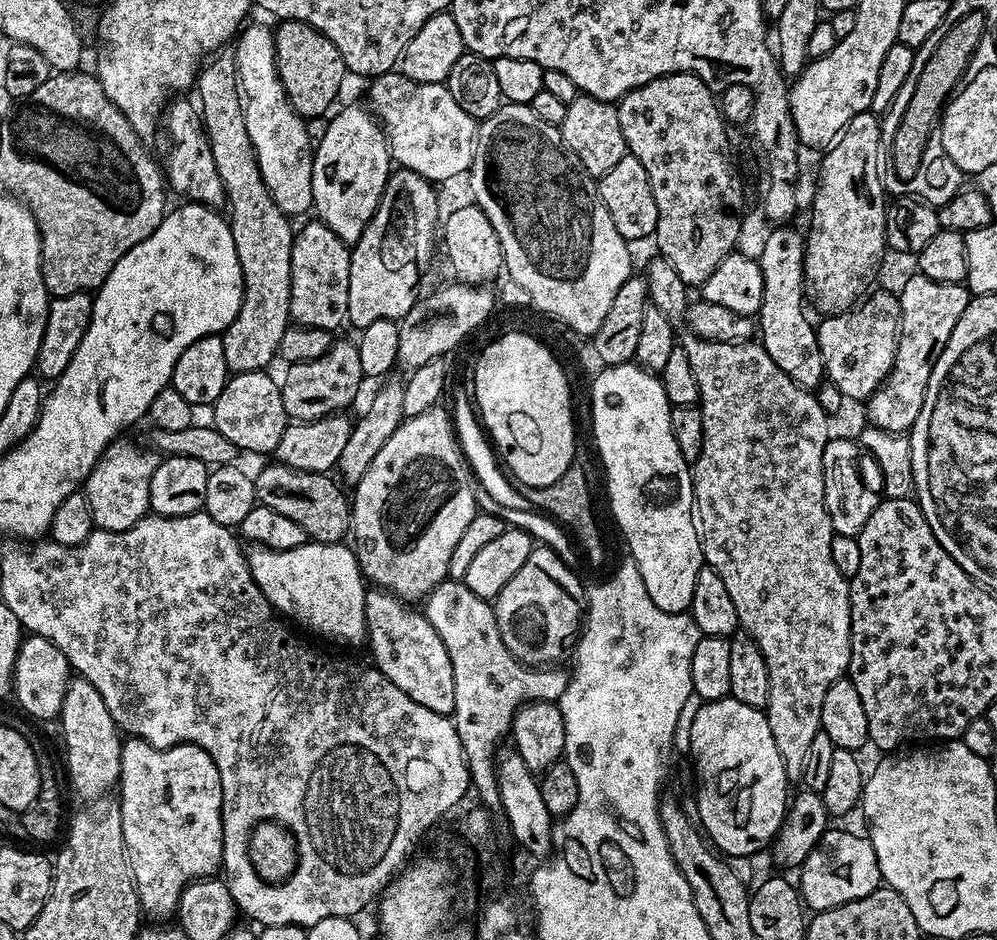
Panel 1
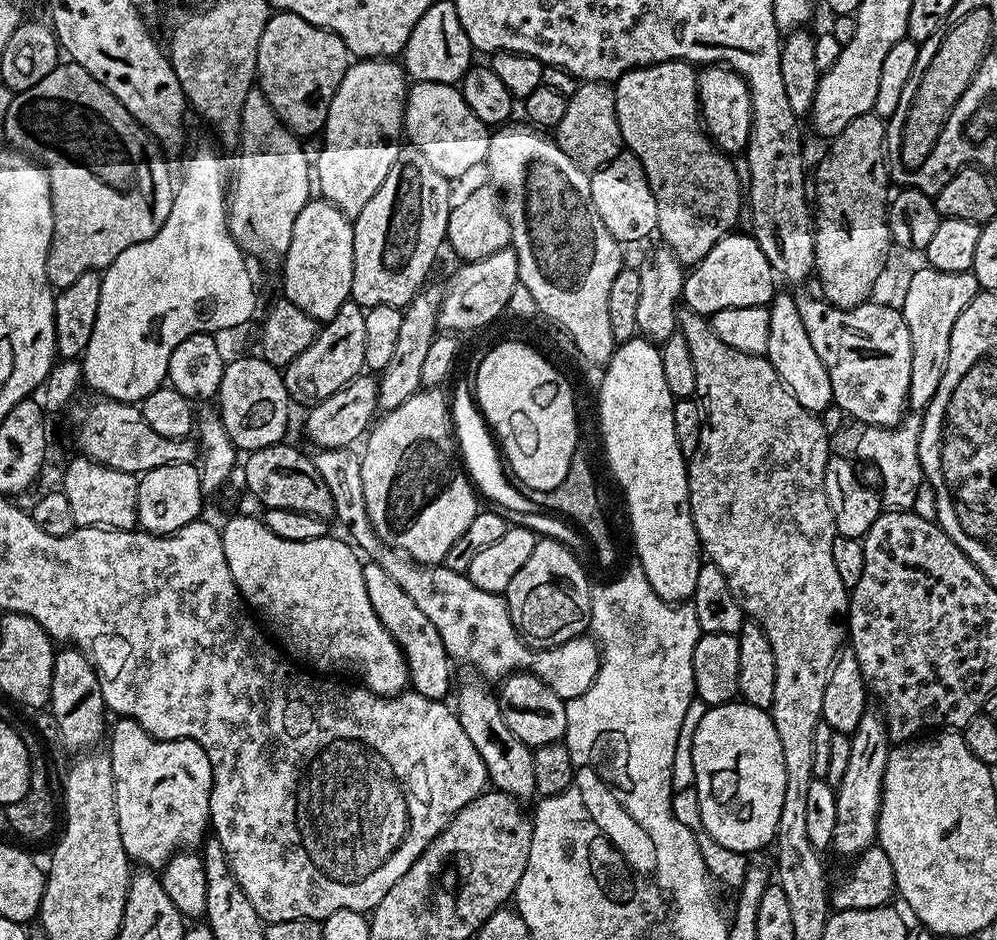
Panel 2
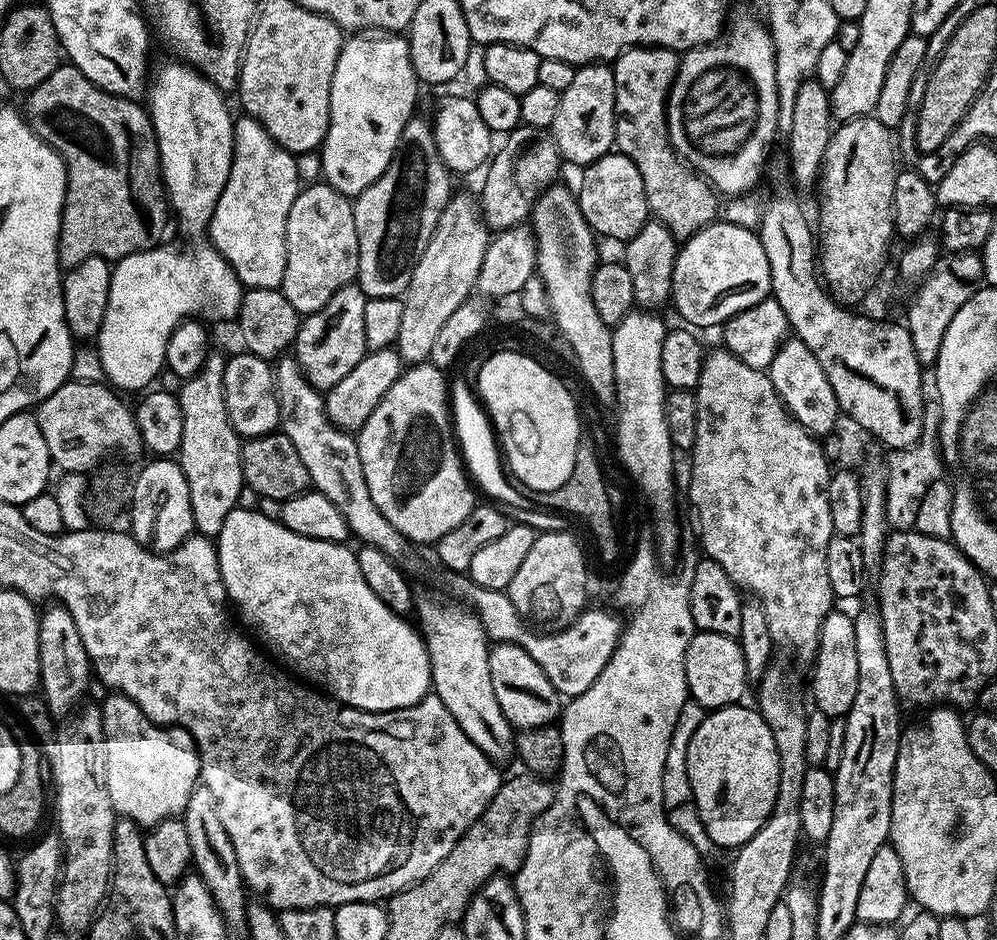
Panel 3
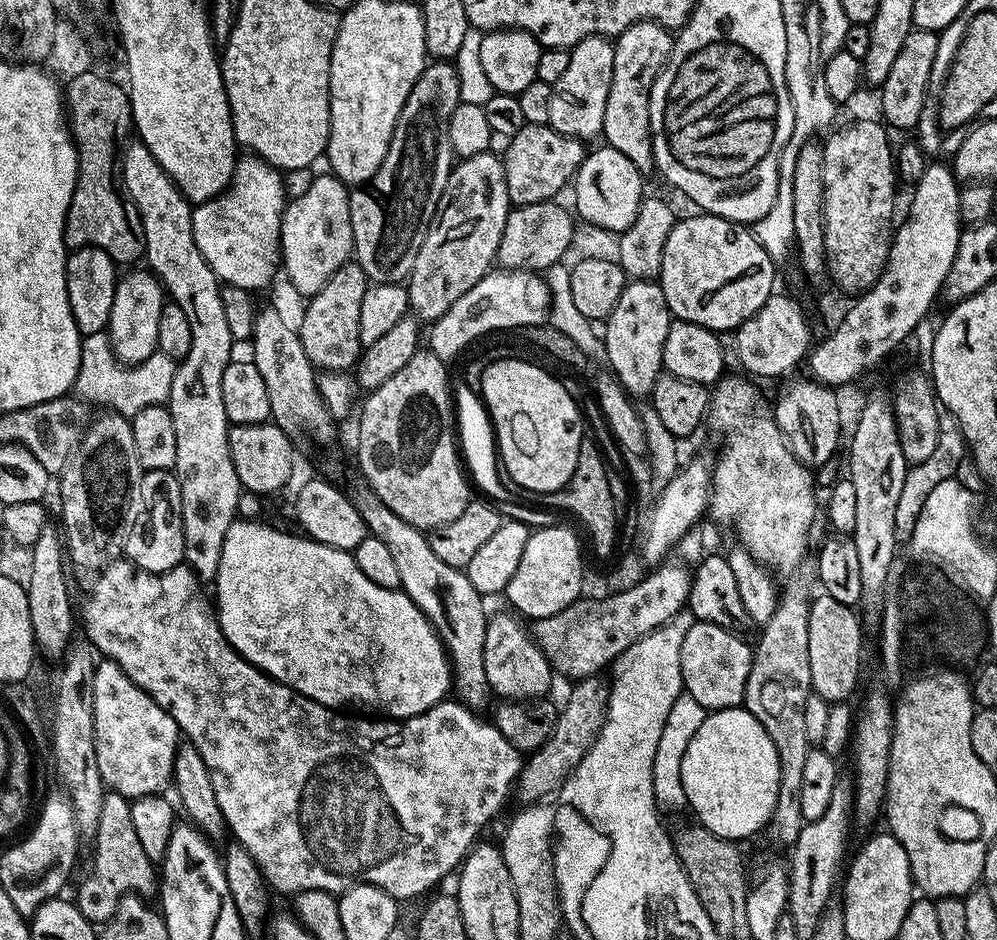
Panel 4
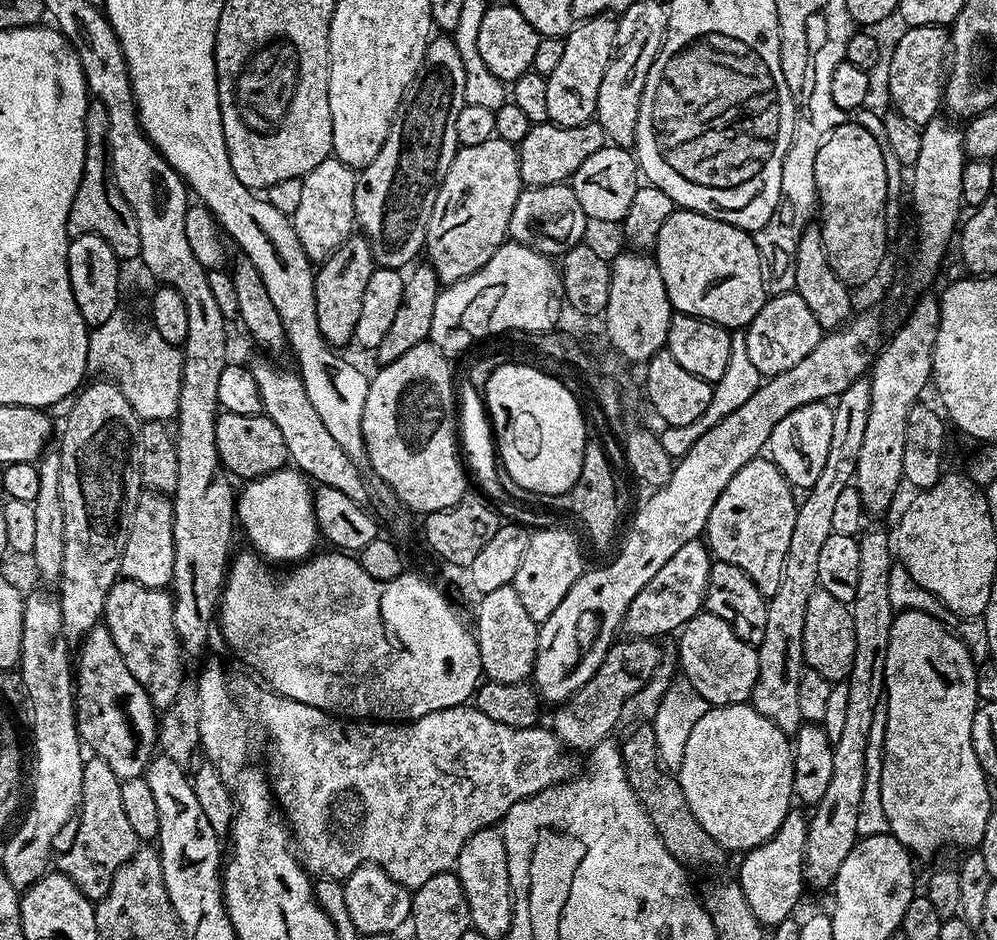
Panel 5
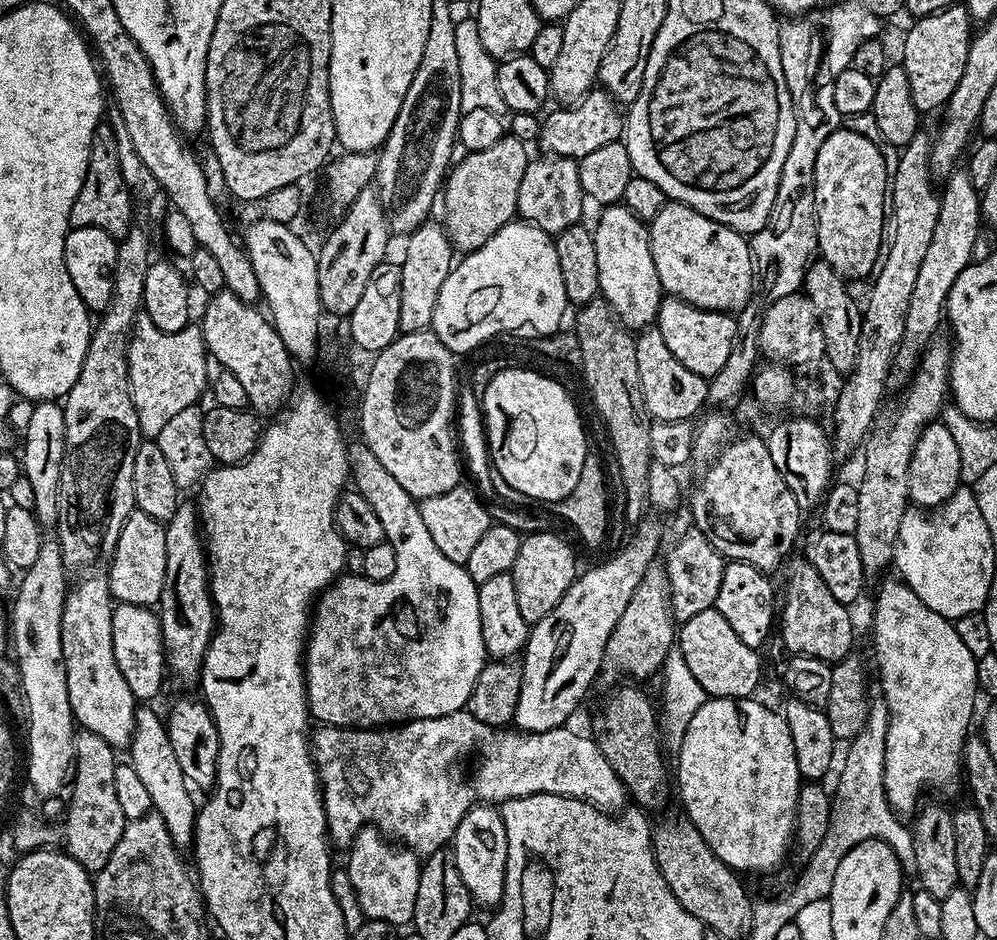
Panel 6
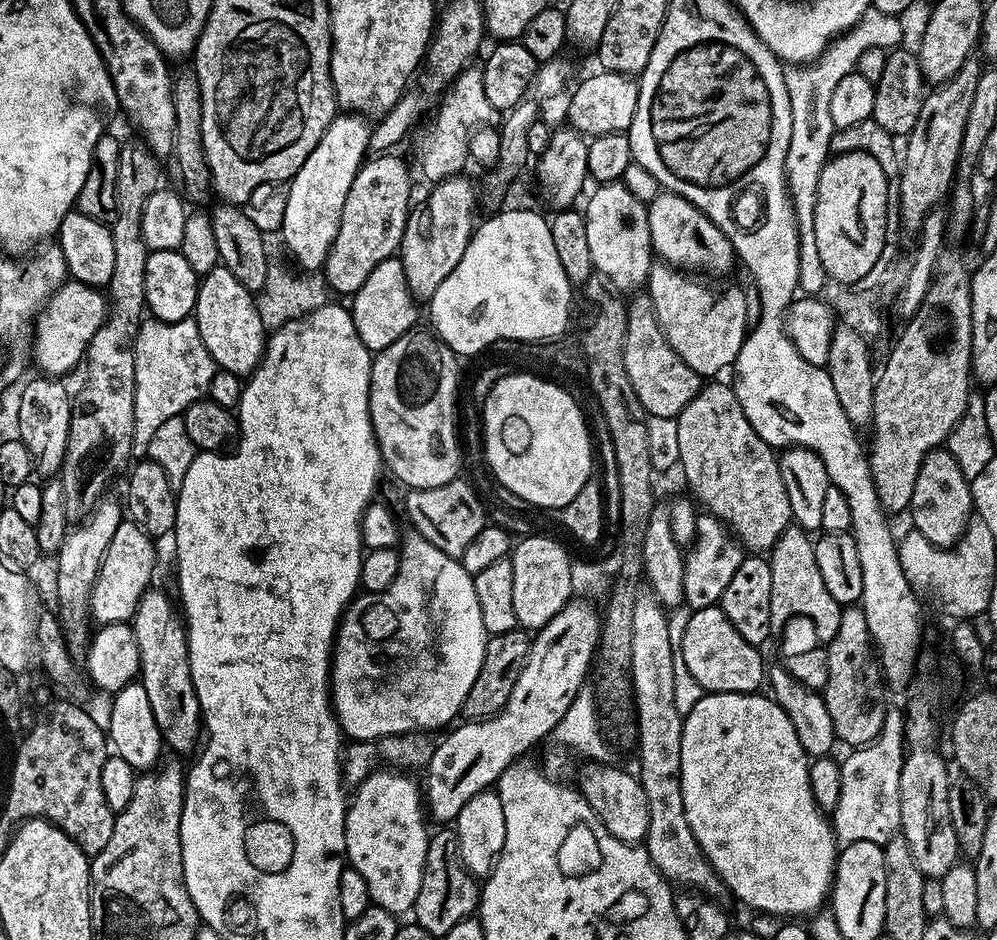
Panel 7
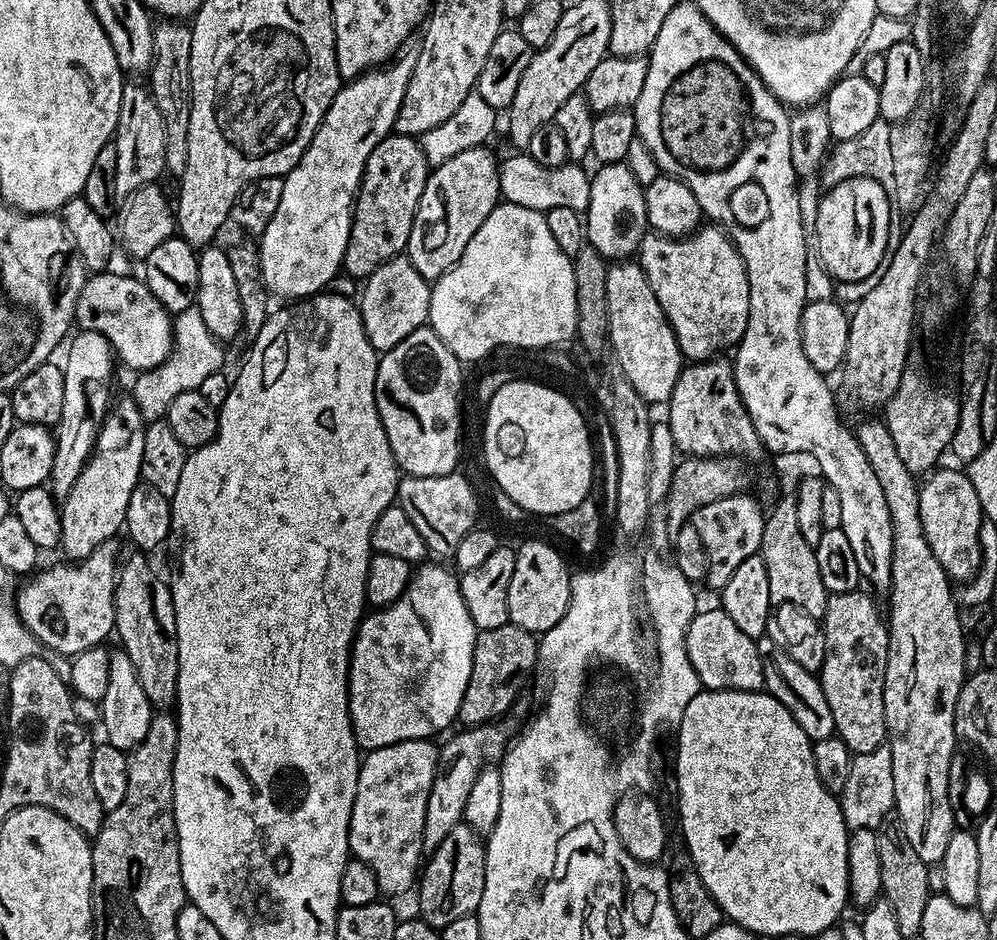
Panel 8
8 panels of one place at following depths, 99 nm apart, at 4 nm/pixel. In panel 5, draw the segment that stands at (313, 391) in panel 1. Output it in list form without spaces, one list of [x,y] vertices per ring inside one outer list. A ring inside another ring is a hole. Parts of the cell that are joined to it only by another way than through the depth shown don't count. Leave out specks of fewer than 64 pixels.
[[[353,234],[315,269],[314,306],[318,330],[327,344],[340,346],[339,344],[353,343],[358,314],[362,310],[362,297],[366,295],[370,274],[376,268],[367,239],[363,235]]]

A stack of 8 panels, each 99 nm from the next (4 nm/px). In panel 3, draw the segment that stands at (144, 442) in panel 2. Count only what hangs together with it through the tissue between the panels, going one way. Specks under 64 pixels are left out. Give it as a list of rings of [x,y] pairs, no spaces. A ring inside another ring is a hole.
[[[69,380],[37,405],[34,415],[57,469],[65,473],[85,473],[105,454],[118,452],[136,456],[143,453],[136,415],[119,398],[122,399],[107,383]]]

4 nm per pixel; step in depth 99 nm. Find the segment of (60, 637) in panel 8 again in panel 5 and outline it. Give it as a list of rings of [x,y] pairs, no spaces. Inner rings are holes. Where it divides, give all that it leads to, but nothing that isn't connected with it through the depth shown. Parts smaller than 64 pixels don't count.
[[[141,491],[132,525],[128,528],[126,546],[120,559],[120,576],[147,588],[167,589],[174,574],[174,510],[171,499],[163,492]]]

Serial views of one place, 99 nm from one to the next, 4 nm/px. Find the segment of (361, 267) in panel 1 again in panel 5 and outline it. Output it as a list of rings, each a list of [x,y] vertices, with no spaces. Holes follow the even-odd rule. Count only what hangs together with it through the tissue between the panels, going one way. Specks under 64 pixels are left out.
[[[448,34],[433,35],[426,46],[418,74],[405,90],[396,116],[392,119],[386,142],[382,142],[382,150],[378,150],[374,162],[370,162],[368,167],[359,169],[354,186],[356,224],[367,237],[377,268],[407,269],[417,259],[415,256],[425,251],[424,239],[428,233],[430,210],[434,210],[438,190],[446,178],[446,170],[450,170],[450,162],[458,147],[456,127],[458,114],[465,105],[465,85],[465,67],[453,37]]]

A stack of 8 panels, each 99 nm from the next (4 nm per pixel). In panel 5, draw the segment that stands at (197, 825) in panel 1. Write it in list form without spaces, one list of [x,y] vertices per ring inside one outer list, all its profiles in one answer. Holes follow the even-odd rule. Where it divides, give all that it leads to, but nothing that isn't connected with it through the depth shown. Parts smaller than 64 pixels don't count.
[[[98,623],[82,641],[84,649],[75,661],[74,691],[76,693],[76,722],[81,741],[88,744],[95,756],[102,758],[120,781],[144,775],[158,748],[158,712],[146,690],[130,674],[130,666],[118,654],[110,630]]]

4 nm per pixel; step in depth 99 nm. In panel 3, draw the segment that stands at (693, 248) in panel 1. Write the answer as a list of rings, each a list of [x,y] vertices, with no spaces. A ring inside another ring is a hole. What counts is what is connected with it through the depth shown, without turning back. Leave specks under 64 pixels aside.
[[[637,46],[627,48],[622,55],[616,57],[612,68],[616,83],[616,142],[614,148],[626,158],[630,158],[630,162],[634,162],[634,166],[638,166],[638,174],[642,174],[642,182],[646,186],[646,202],[649,213],[660,223],[665,224],[673,236],[687,238],[717,219],[716,211],[720,208],[721,197],[705,177],[689,168],[677,156],[668,140],[666,105],[668,92],[672,88],[679,65],[680,56],[670,48]]]

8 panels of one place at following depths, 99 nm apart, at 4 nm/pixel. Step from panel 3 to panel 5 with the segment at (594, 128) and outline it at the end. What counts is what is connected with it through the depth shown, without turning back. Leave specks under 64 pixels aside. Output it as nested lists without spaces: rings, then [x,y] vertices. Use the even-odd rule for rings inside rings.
[[[611,15],[595,16],[577,24],[563,37],[565,52],[558,66],[546,78],[546,110],[551,123],[573,128],[589,123],[596,115],[598,86],[616,50],[616,20]]]

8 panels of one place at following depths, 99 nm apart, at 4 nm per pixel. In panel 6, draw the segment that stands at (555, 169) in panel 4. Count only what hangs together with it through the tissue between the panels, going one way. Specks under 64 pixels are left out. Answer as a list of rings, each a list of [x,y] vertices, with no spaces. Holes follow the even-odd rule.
[[[593,90],[580,103],[557,109],[548,117],[545,115],[540,125],[538,144],[545,148],[548,156],[567,156],[578,162],[586,158],[586,154],[602,150],[602,146],[617,143],[624,135],[625,117],[609,92]]]

